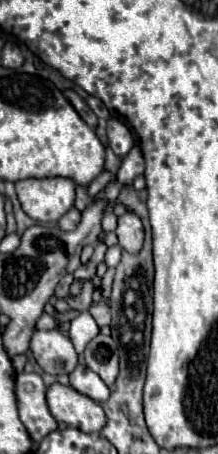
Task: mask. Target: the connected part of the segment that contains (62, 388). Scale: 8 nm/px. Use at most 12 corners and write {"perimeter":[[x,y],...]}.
{"perimeter":[[61,383],[47,389],[59,423],[99,433],[107,423],[97,401]]}

